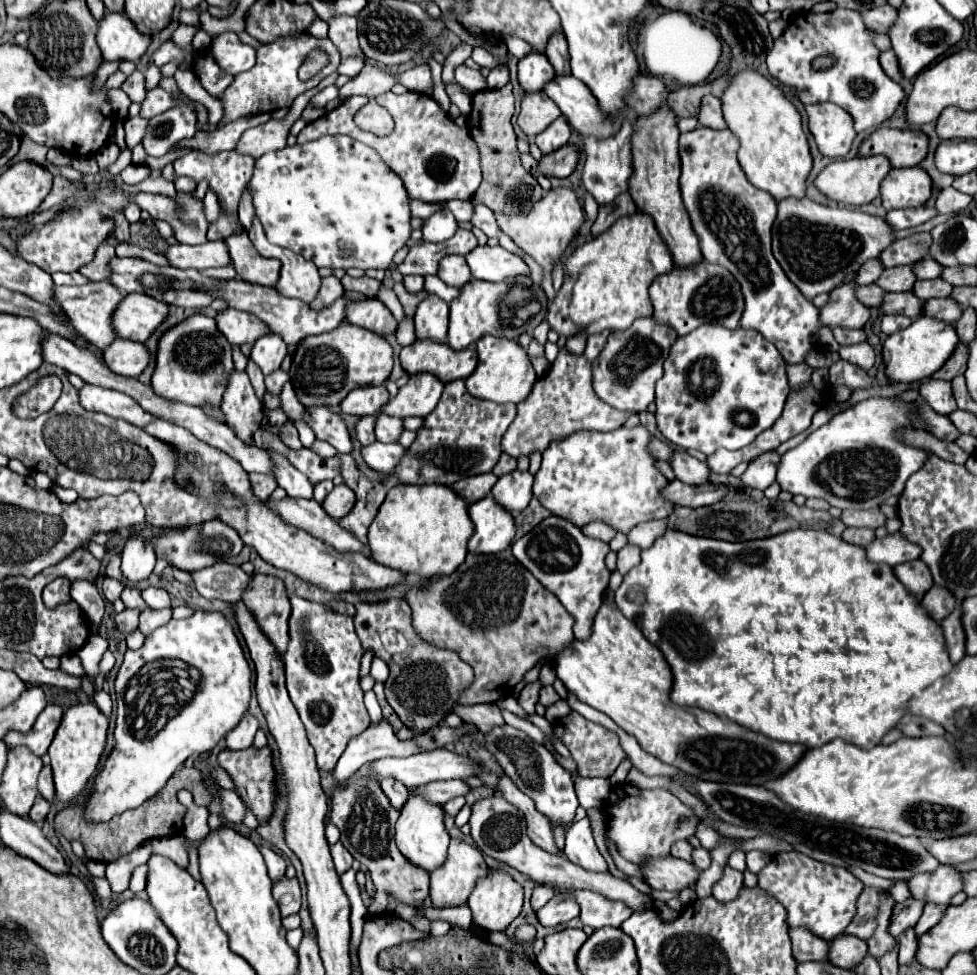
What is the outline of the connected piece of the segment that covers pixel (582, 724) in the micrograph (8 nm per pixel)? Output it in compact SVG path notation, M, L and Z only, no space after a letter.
M571 712L569 716L563 716L563 718L557 718L553 722L553 732L555 732L555 738L559 738L571 752L571 756L575 758L577 762L577 772L579 776L587 776L587 778L593 778L593 776L599 776L599 778L609 778L615 768L627 758L625 750L621 748L619 744L619 738L615 732L609 732L605 730L603 726L595 724L595 722L589 722L585 720L579 712Z

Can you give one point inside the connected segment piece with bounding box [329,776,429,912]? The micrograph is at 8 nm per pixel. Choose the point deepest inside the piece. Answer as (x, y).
(361, 812)

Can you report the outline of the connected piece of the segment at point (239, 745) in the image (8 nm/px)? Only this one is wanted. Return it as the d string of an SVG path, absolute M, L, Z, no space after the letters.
M245 714L245 716L241 718L239 726L225 736L227 748L229 748L229 750L249 748L251 742L253 742L253 736L255 736L255 732L257 732L257 728L259 728L257 720L255 720L251 714Z

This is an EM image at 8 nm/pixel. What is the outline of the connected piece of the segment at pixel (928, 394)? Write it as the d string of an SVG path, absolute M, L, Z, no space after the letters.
M925 380L919 388L919 394L925 398L925 402L943 416L949 416L951 412L957 410L955 398L951 394L951 384L949 382L939 382L939 380Z

